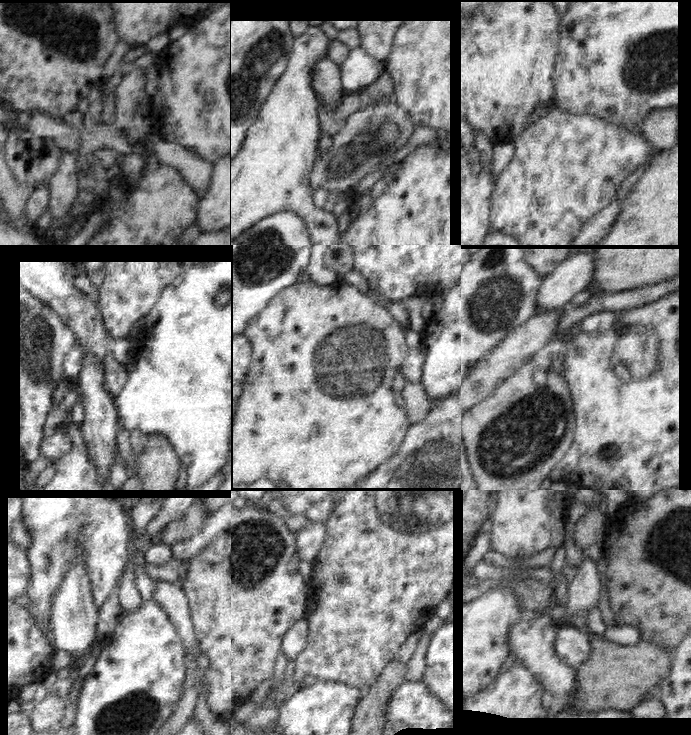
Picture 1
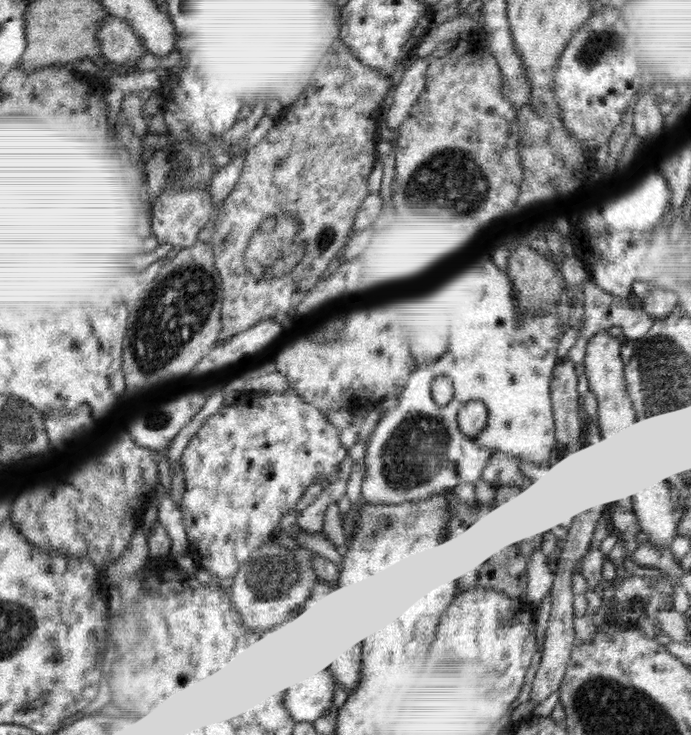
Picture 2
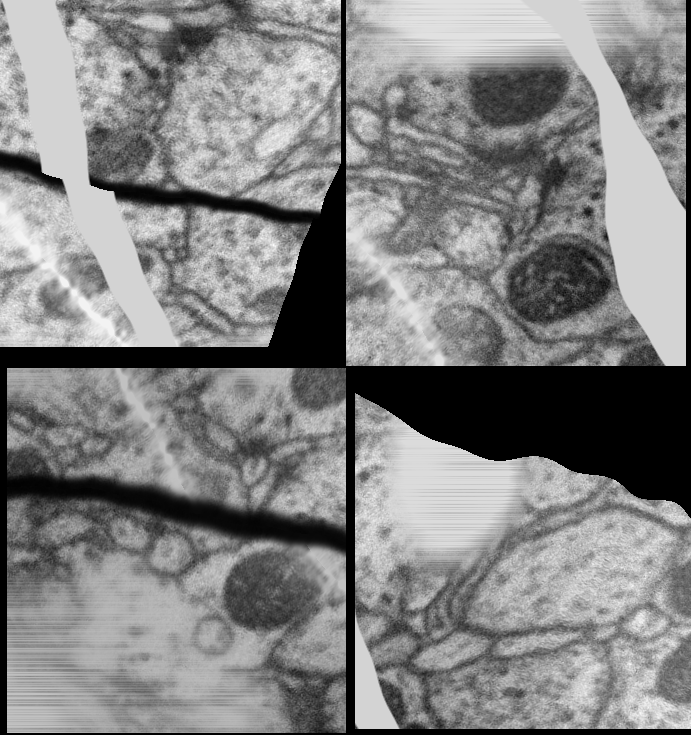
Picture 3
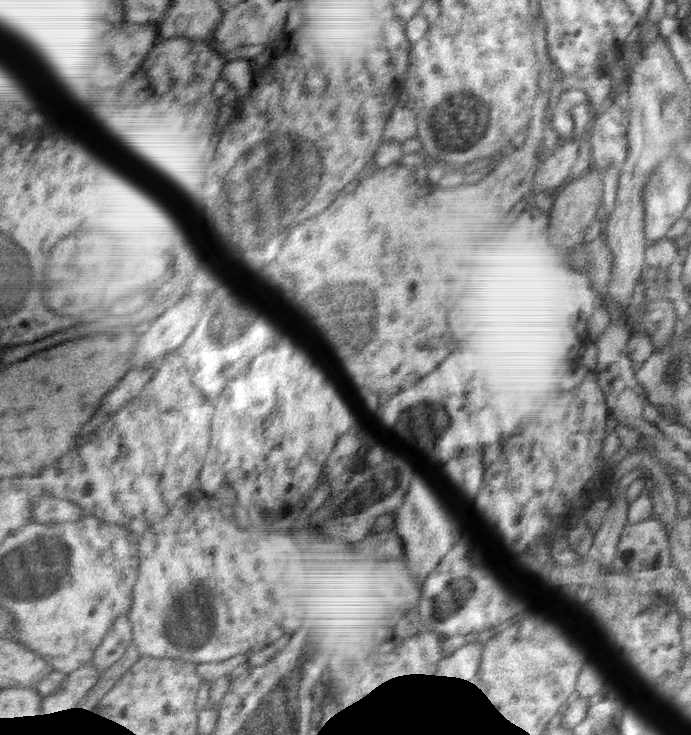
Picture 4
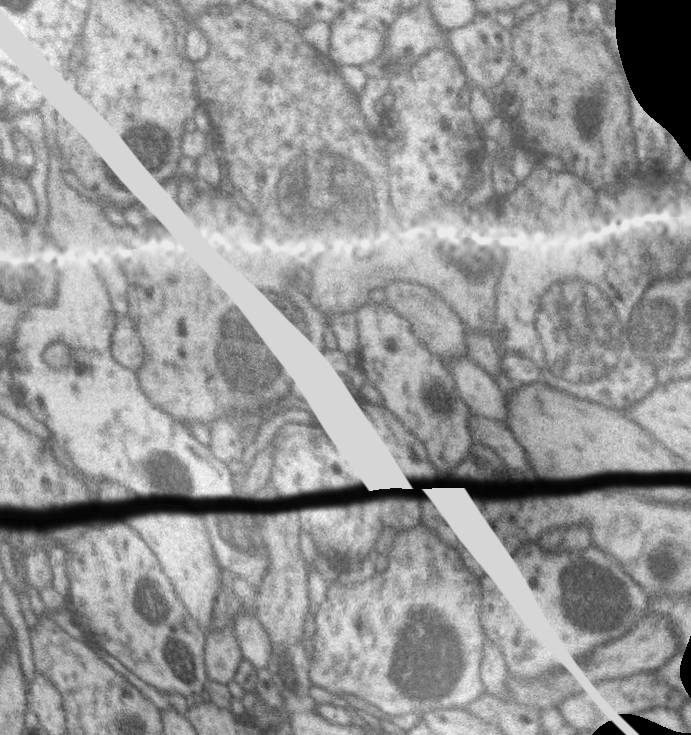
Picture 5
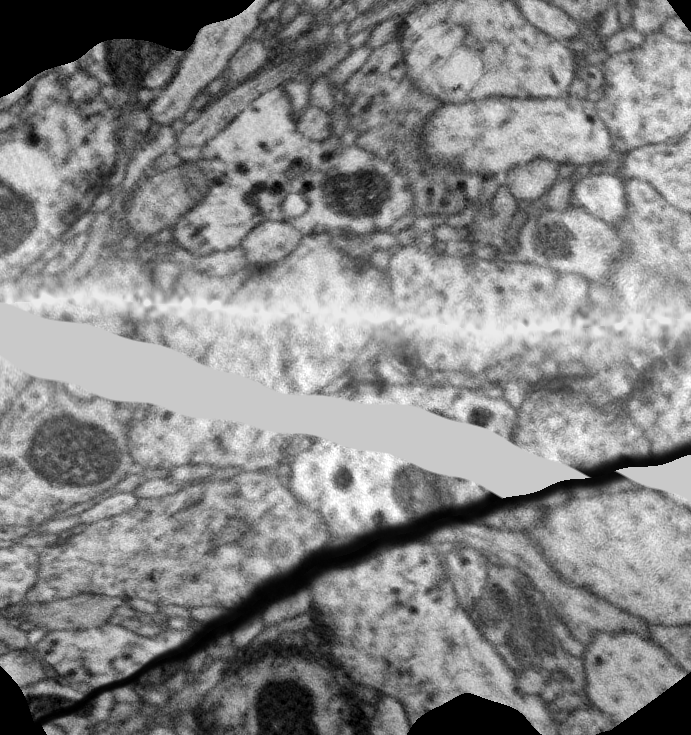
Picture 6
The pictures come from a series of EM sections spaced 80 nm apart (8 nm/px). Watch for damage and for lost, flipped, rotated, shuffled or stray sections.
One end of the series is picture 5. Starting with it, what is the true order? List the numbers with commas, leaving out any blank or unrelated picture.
5, 4, 1, 3, 2, 6

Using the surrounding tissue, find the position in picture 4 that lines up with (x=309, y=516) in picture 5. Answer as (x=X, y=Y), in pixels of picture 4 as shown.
(x=306, y=473)

